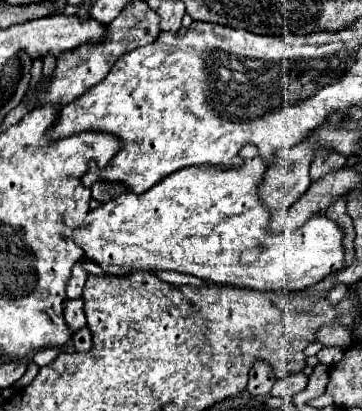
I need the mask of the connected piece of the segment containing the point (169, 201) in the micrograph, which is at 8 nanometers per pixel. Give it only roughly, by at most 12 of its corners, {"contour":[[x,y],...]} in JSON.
{"contour":[[254,144],[92,210],[74,242],[112,276],[298,292],[340,270],[318,212],[274,234]]}

